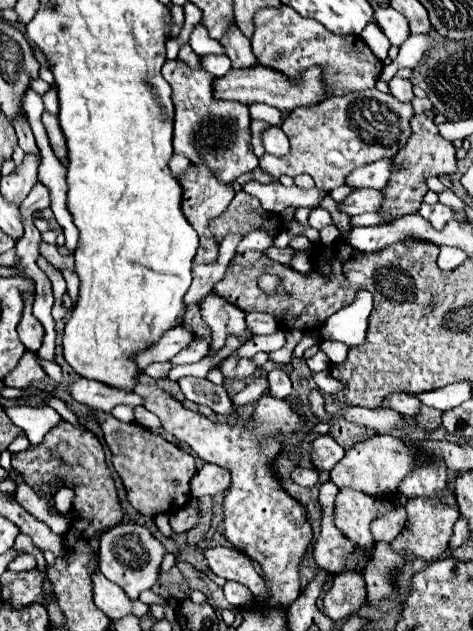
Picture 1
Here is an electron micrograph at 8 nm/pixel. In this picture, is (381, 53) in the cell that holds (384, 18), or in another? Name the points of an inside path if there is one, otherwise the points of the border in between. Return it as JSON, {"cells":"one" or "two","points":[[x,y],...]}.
{"cells":"two","points":[[372,21],[381,28],[381,32],[386,36],[386,39],[389,39],[392,45]]}

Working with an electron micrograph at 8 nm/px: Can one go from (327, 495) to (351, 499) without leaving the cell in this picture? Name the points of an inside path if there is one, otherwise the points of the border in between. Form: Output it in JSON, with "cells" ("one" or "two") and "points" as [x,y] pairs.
{"cells":"two","points":[[340,489],[336,497],[335,524],[337,528],[340,528],[341,532],[344,532],[344,535],[349,540],[352,540],[362,549],[375,545]]}

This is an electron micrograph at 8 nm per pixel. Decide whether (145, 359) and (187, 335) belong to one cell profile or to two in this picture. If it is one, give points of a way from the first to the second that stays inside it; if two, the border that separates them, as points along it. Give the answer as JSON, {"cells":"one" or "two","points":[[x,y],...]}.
{"cells":"one","points":[[166,341]]}

